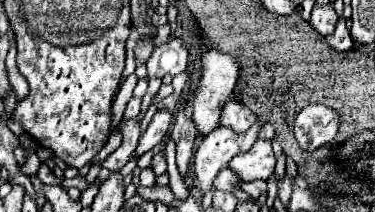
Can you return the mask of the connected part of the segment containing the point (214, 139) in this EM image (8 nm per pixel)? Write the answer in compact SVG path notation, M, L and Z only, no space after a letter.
M256 119L252 129L248 129L246 133L234 133L228 127L216 127L212 133L208 133L202 139L202 143L194 155L196 183L202 193L212 189L214 177L224 167L228 167L228 163L234 155L244 153L254 145L262 127L264 127L264 121Z

